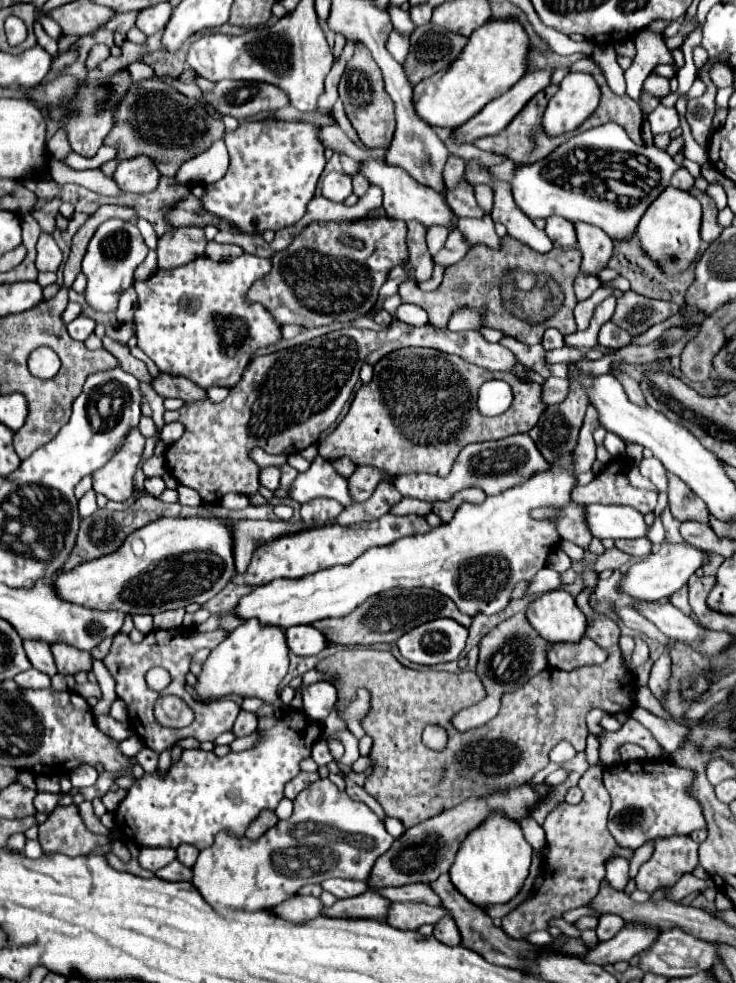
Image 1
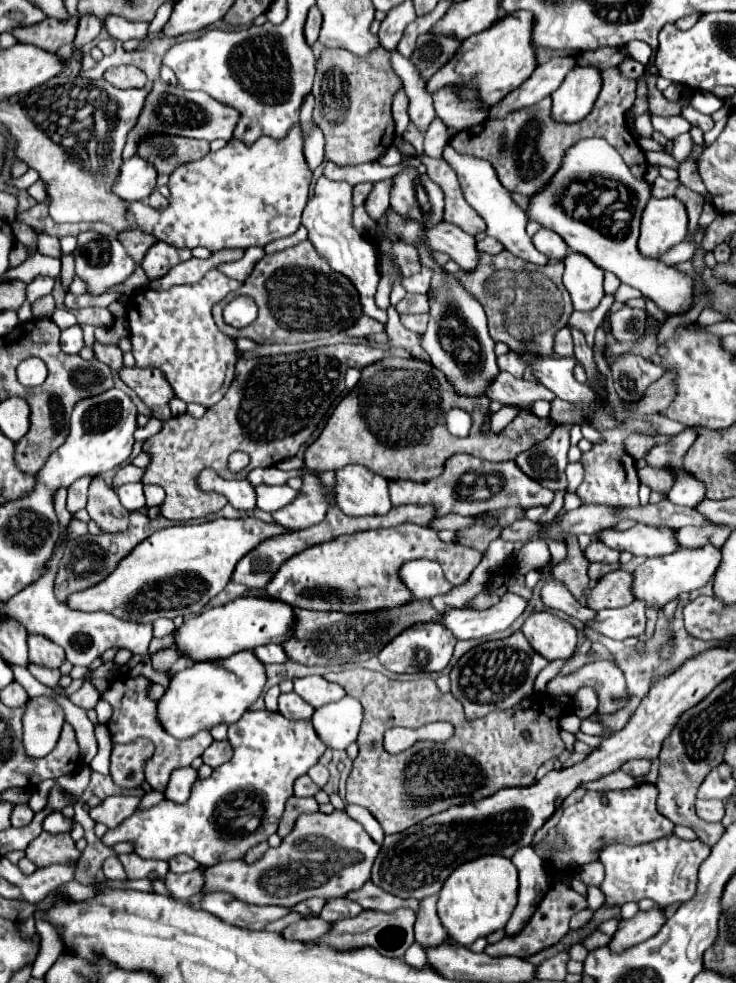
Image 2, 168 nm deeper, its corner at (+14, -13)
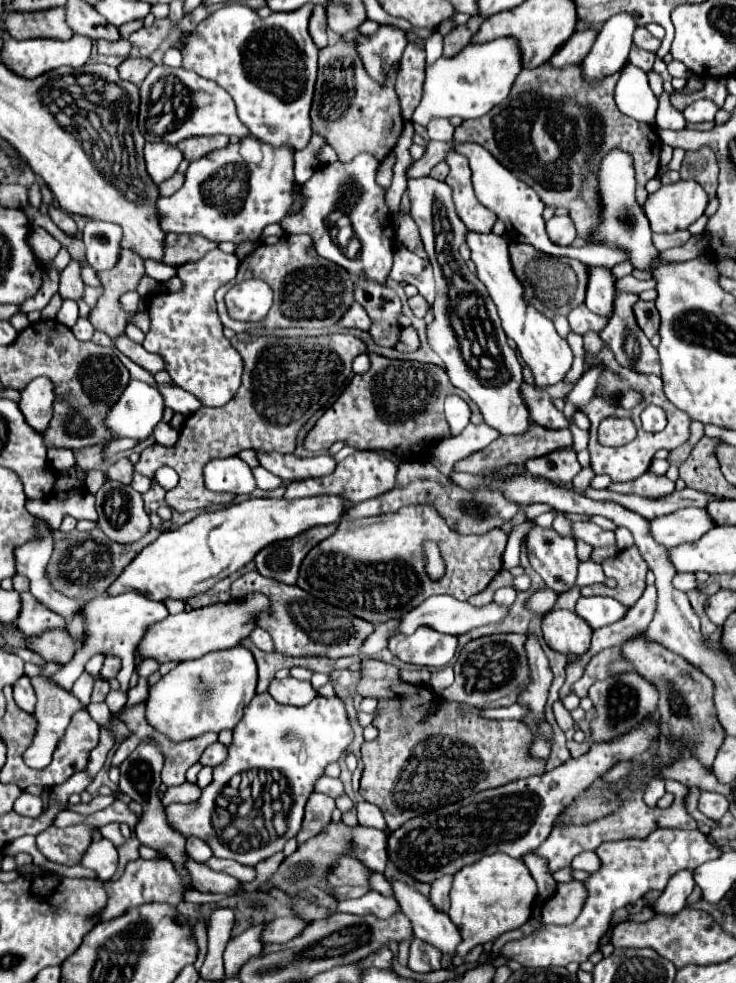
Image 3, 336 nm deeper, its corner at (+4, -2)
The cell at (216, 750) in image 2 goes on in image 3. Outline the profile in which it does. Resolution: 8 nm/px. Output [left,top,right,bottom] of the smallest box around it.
[200,743,228,767]

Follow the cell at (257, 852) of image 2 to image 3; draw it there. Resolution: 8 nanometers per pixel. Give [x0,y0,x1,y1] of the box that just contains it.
[241,851,283,893]

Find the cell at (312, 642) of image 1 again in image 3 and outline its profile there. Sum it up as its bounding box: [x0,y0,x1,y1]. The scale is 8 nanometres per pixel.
[250,627,272,651]

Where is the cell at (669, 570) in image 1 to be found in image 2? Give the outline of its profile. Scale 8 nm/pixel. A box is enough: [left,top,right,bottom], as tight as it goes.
[632,546,720,608]

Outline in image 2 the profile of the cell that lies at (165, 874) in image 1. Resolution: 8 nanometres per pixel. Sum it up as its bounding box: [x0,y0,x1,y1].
[164,870,202,900]

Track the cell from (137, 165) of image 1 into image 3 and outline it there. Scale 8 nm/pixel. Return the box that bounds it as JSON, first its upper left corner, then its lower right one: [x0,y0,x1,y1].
[144,143,182,185]

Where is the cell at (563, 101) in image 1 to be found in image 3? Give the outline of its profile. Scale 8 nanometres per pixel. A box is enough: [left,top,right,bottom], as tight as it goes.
[582,15,636,79]

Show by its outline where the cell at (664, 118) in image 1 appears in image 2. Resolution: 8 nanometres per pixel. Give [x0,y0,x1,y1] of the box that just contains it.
[650,116,692,140]

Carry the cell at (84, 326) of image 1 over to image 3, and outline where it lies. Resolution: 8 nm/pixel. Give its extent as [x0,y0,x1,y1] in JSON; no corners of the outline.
[72,317,94,341]

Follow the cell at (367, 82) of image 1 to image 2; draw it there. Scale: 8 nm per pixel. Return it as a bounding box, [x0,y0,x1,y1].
[314,48,402,166]

